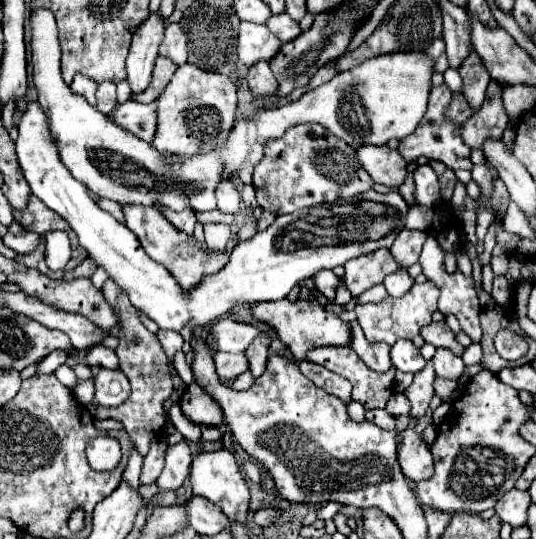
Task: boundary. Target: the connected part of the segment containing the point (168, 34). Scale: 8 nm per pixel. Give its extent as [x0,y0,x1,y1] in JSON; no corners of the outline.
[160,24,188,66]

